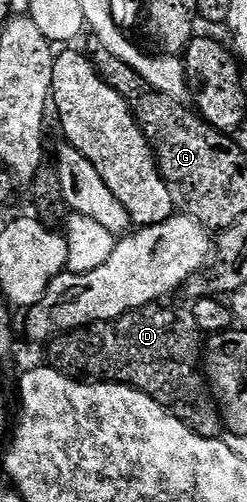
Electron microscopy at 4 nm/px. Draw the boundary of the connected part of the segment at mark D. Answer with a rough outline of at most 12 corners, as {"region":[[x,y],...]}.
{"region":[[142,306],[46,343],[66,378],[224,435],[190,309]]}

